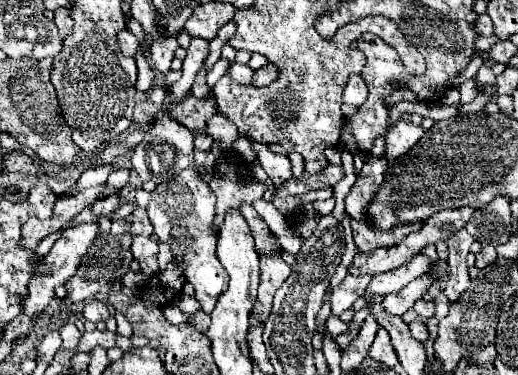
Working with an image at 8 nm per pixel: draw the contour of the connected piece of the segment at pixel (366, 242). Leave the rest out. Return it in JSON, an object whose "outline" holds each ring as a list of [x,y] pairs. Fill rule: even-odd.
{"outline":[[[351,219],[351,227],[354,242],[360,252],[367,253],[378,247],[392,247],[398,245],[410,231],[414,233],[422,223],[412,223],[412,225],[400,225],[396,229],[390,229],[388,233],[368,228],[366,224]]]}

